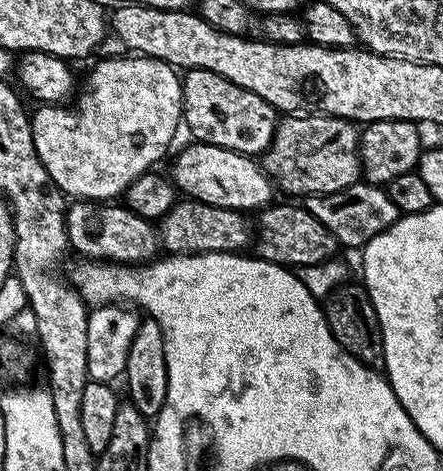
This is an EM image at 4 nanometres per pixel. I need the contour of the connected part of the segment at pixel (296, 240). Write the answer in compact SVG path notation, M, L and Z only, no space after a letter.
M271 204L261 211L256 218L256 250L257 257L265 262L274 262L277 266L297 268L320 264L335 257L340 247L336 236L312 216L312 212L305 205L278 206Z

